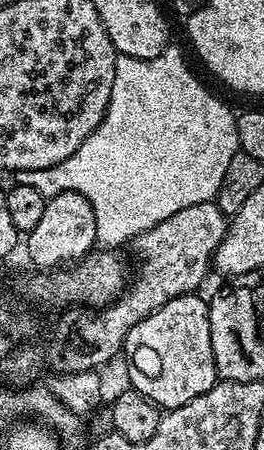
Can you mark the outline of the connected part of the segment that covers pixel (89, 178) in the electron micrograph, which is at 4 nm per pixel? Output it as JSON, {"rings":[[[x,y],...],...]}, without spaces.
{"rings":[[[169,46],[157,58],[142,60],[116,55],[113,90],[103,121],[93,134],[65,162],[40,172],[26,173],[25,183],[48,198],[62,192],[81,194],[93,206],[97,218],[96,241],[104,249],[113,250],[126,240],[134,241],[142,232],[156,228],[165,218],[194,204],[214,201],[219,187],[239,147],[239,125],[236,113],[230,112],[197,77],[191,73],[183,52]]]}

